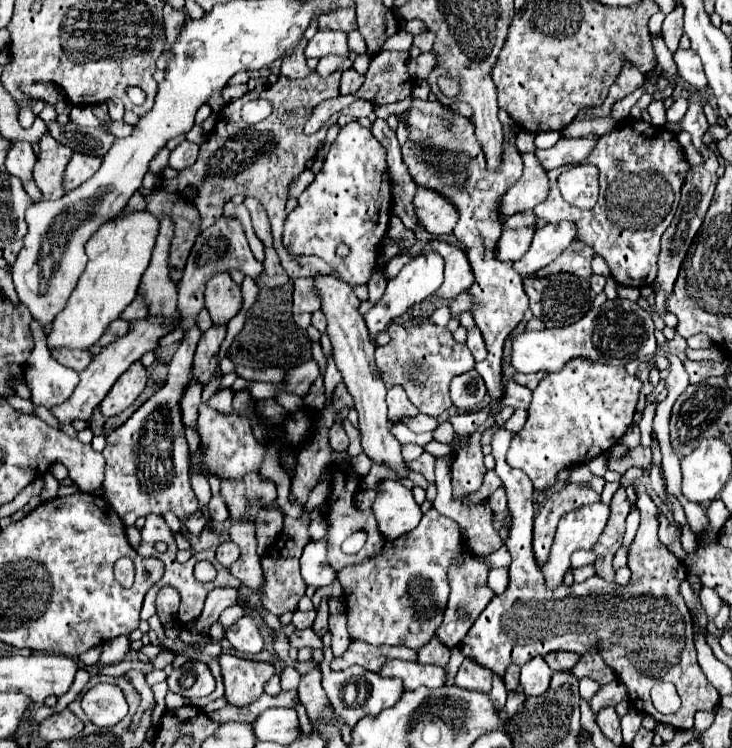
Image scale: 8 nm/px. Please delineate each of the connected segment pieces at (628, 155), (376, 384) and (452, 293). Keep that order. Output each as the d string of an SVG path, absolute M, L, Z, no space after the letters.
M628 119L600 137L588 163L600 169L600 199L592 209L578 209L562 199L558 177L564 167L560 167L550 171L554 189L550 189L548 199L534 209L534 215L546 223L558 223L562 219L574 221L578 225L578 239L592 245L596 253L606 259L618 285L652 285L656 279L660 237L674 217L680 187L686 169L690 169L682 145L666 127L654 127L642 119Z
M314 275L314 287L318 291L322 313L326 317L326 333L334 347L334 361L340 369L348 391L352 393L360 417L360 431L362 431L362 449L364 453L376 463L388 463L394 471L406 477L404 459L400 453L400 441L390 433L388 415L386 415L386 385L380 379L380 373L374 365L374 345L370 343L370 331L366 329L366 321L358 311L360 299L352 291L350 285L340 281L338 277L328 275Z
M432 239L424 249L424 251L438 251L444 261L446 261L446 269L444 269L444 283L442 287L436 291L438 297L442 299L454 299L456 295L468 291L474 285L474 271L470 267L470 261L466 257L466 251L460 245L450 245L442 239Z

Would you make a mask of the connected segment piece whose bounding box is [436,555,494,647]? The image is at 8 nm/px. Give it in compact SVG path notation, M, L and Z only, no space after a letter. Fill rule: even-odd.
M466 555L466 563L462 567L454 565L454 569L450 569L450 589L452 591L450 591L448 607L444 613L444 623L438 627L438 633L436 633L446 647L454 647L466 637L466 633L470 631L478 615L486 609L486 605L494 597L494 593L486 585L486 577L488 577L488 567L484 565L484 557Z

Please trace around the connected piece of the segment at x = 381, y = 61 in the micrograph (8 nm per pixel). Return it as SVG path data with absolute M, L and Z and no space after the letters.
M380 51L372 57L366 81L354 99L362 97L374 105L400 101L412 93L412 77L406 69L408 55L400 51Z

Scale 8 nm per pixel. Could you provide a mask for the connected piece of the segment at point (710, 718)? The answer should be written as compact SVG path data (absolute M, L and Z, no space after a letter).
M711 710L711 711L702 711L700 713L700 711L695 713L695 721L694 721L694 727L700 731L700 732L704 732L705 730L707 730L710 725L713 723L714 721L714 717L715 717L715 710Z

